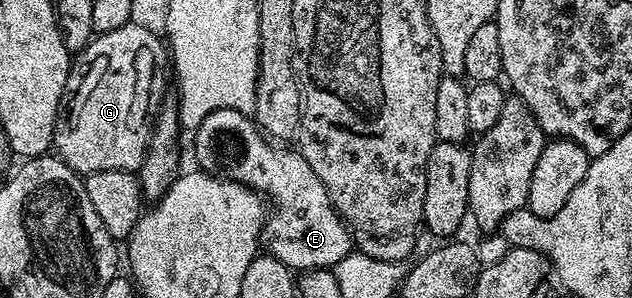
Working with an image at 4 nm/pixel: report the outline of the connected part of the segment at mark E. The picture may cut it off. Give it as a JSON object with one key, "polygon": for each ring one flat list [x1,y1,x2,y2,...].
{"polygon":[[236,110,209,112,209,116,205,116,205,120,201,120,201,124,193,131,193,138,195,138,195,158,199,161,200,171,227,178,231,182,240,182,242,186,247,186,260,195,266,196,269,202,271,197,270,205,273,209,268,213,263,224,261,246,266,253,281,260,281,264,285,264,293,272,326,270,334,268,345,255,352,253,353,235,329,200,329,192,325,192,325,184,317,180,317,172,309,168,309,164,298,149,282,150,279,147,282,145,268,138,256,126,254,117]]}

